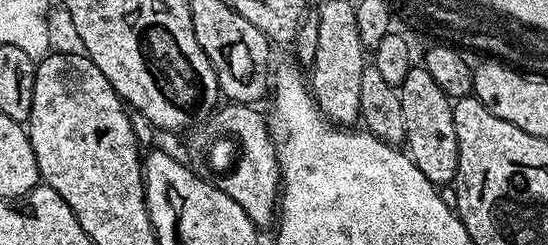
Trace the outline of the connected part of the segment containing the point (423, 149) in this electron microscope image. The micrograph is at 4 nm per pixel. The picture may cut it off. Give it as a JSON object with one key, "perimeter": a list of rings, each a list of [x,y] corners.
{"perimeter":[[[414,64],[398,88],[405,120],[406,153],[437,188],[455,183],[458,172],[458,136],[454,132],[454,102],[438,88],[423,64]]]}

